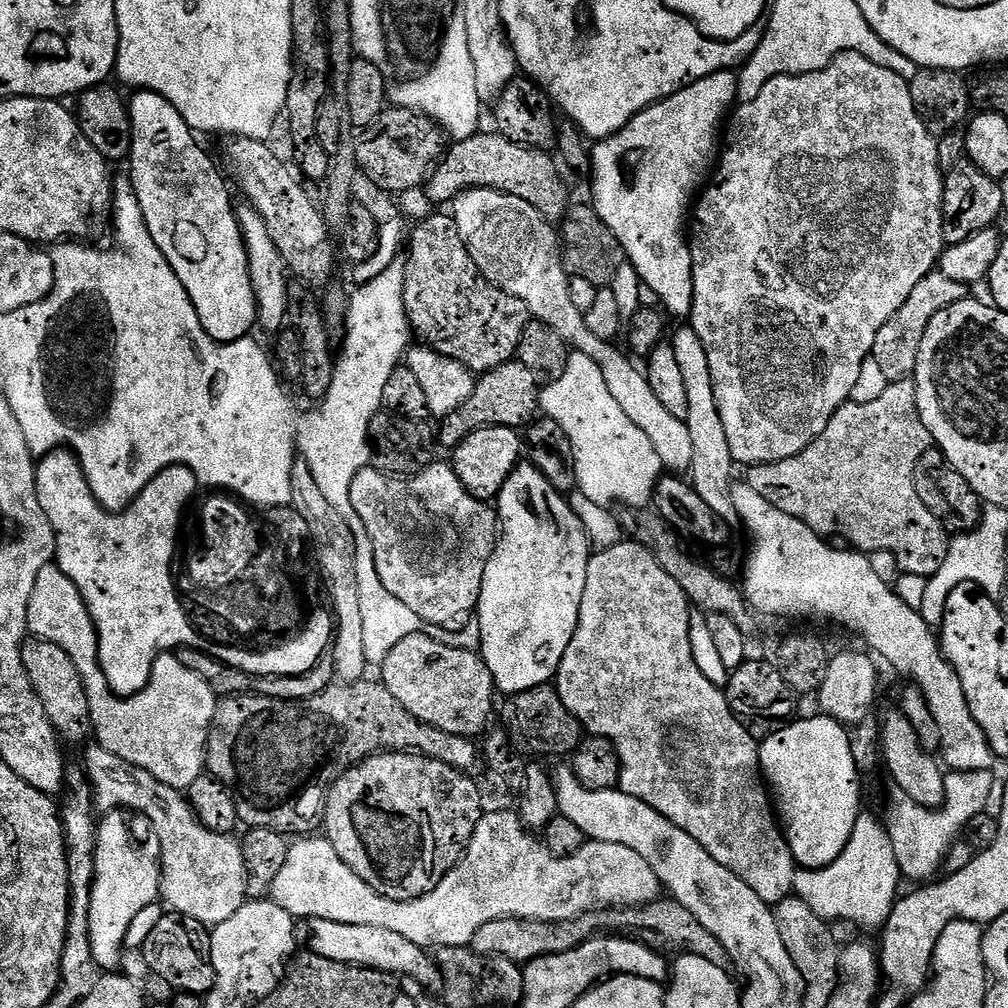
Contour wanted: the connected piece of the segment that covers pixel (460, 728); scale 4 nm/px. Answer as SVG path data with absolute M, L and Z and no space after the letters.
M410 634L410 638L402 638L402 642L398 642L398 646L394 646L394 650L390 650L390 654L383 662L382 671L384 671L382 682L386 686L386 690L390 690L390 694L394 694L394 698L398 702L402 702L402 706L406 706L406 710L410 710L410 714L414 714L414 718L418 718L422 722L426 722L438 730L446 730L446 734L476 738L476 735L478 735L480 731L479 736L489 727L488 719L490 719L491 716L493 719L494 704L492 708L492 699L494 699L495 696L498 696L498 689L496 683L492 681L490 670L486 666L486 662L484 661L483 656L480 655L479 651L471 652L470 650L462 650L461 648L455 648L453 644L443 644L429 636Z

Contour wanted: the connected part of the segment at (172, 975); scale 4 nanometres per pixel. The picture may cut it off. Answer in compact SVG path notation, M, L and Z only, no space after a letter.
M169 911L154 926L150 938L146 938L142 949L148 968L160 980L165 980L177 993L192 993L203 997L214 986L214 962L212 961L212 938L209 929L194 918Z

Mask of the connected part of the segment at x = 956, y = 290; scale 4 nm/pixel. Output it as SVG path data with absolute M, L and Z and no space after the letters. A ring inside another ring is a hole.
M933 270L930 275L924 276L922 282L918 282L918 286L914 286L910 298L906 298L906 302L902 302L902 310L898 310L898 314L894 314L894 318L890 318L890 322L886 322L886 326L882 326L882 330L878 330L878 334L874 338L871 355L874 362L878 362L882 374L886 374L889 382L909 379L915 373L922 334L926 334L926 326L930 322L930 318L934 318L934 314L954 306L959 300L965 299L969 292L969 285L954 282L954 278L946 278L946 274L942 274L938 270Z

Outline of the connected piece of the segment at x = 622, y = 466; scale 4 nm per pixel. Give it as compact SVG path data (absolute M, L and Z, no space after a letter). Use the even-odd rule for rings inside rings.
M577 351L569 355L563 374L543 385L539 411L558 422L566 430L566 438L570 438L578 489L571 493L570 503L574 514L580 516L589 545L599 550L621 543L621 521L600 504L625 504L623 507L628 510L644 510L653 503L656 483L662 478L665 466L658 454L654 454L650 438L614 402L598 362Z

